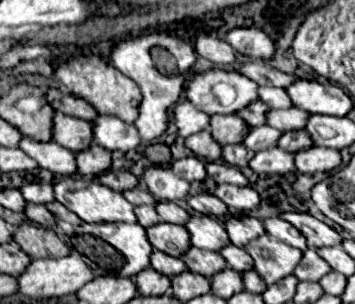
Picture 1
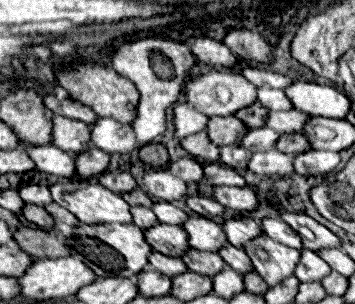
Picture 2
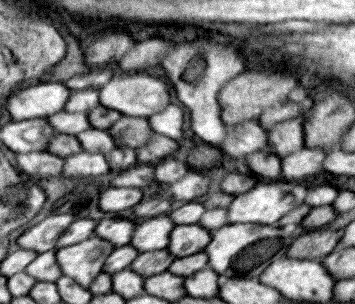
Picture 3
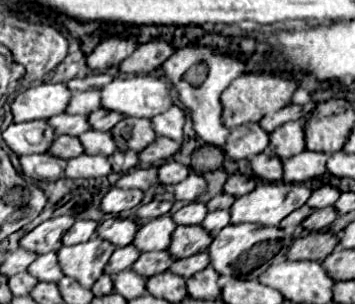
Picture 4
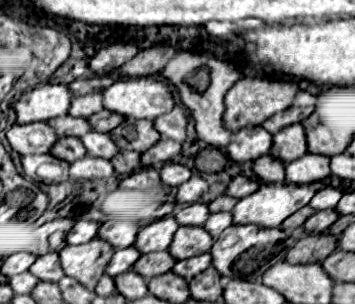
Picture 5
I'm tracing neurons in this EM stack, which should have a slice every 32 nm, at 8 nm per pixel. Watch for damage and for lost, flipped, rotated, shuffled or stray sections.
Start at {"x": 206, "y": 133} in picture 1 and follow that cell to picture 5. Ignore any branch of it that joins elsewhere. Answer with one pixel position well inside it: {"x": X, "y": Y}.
{"x": 164, "y": 152}

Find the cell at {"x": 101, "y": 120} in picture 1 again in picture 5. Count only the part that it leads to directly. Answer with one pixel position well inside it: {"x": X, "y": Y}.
{"x": 248, "y": 143}

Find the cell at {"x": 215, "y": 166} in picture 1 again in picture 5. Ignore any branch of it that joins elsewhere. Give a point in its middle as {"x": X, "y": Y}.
{"x": 144, "y": 179}

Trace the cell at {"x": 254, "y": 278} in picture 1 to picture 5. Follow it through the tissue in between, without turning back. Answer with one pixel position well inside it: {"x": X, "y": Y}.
{"x": 106, "y": 287}

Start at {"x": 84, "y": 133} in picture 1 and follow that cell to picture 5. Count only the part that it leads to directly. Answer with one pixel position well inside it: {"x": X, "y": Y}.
{"x": 289, "y": 145}

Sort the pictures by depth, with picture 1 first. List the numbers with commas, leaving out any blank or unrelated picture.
1, 2, 3, 4, 5

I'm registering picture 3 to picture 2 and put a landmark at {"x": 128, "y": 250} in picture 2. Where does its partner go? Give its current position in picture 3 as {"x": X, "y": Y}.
{"x": 226, "y": 250}

